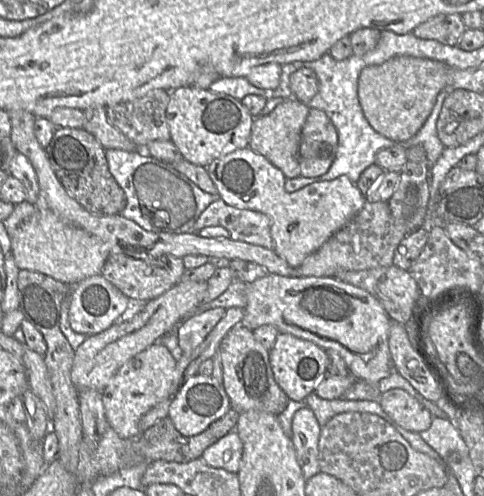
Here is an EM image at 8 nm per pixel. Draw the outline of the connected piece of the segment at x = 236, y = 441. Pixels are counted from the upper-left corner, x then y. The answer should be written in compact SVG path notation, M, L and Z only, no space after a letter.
M233 430L204 450L201 459L210 467L237 474L242 452L243 444Z

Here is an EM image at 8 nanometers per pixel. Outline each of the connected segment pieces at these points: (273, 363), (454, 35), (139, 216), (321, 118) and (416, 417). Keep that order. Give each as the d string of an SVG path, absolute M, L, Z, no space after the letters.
M279 332L273 347L269 350L269 362L274 379L291 401L303 401L314 392L326 372L325 350L311 341Z
M438 14L417 25L412 33L417 38L453 46L458 44L466 29L460 14Z
M139 148L132 152L120 149L105 149L105 156L110 173L122 188L126 197L126 206L121 215L134 221L147 231L171 234L193 232L193 226L200 214L219 197L201 190L171 164L148 155L145 148Z
M311 108L301 131L298 150L300 176L313 178L324 175L333 163L338 134L325 112Z
M405 390L383 392L378 403L395 424L408 431L421 433L431 425L432 414Z

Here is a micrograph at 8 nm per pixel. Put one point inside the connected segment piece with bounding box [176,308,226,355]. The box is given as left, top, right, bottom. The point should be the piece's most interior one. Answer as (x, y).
(192, 332)

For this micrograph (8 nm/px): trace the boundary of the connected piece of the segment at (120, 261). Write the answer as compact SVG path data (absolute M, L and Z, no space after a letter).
M109 254L100 274L127 296L134 307L140 307L178 284L185 269L182 258L171 255L162 255L157 259L143 259L124 254Z

